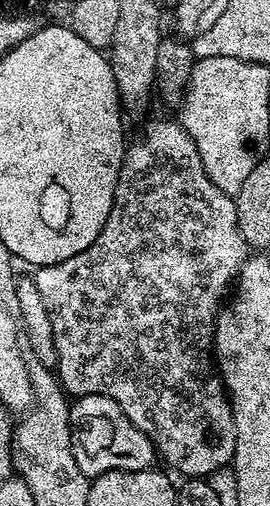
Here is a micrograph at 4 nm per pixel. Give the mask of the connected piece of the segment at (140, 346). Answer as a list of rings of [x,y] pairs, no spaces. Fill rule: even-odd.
[[[155,119],[152,123],[145,124],[143,136],[132,147],[130,144],[126,148],[115,190],[115,204],[111,206],[111,212],[97,241],[93,241],[89,249],[77,253],[77,257],[69,257],[57,265],[40,267],[33,275],[37,289],[41,293],[41,301],[45,301],[45,309],[49,313],[49,325],[53,325],[53,341],[59,358],[57,378],[64,392],[71,397],[108,395],[113,401],[117,401],[125,417],[129,417],[129,421],[133,421],[133,425],[137,425],[141,433],[155,440],[158,458],[162,462],[164,459],[172,467],[170,468],[172,472],[180,471],[180,476],[183,477],[206,477],[228,466],[235,458],[235,422],[230,398],[213,362],[213,336],[215,317],[248,254],[247,243],[237,229],[234,198],[217,189],[213,181],[209,181],[201,165],[201,153],[197,153],[197,145],[193,145],[193,137],[189,137],[182,122]]]

